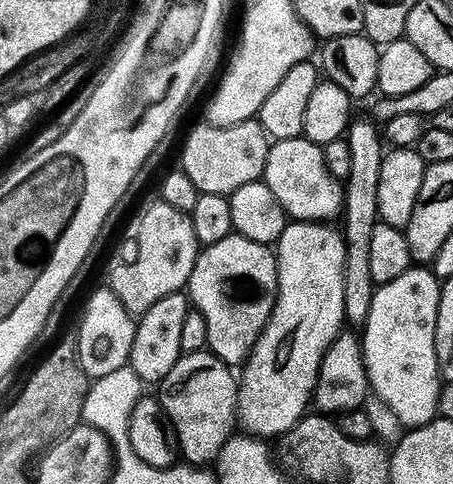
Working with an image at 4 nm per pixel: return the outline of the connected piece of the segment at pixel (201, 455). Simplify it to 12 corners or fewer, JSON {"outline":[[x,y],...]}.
{"outline":[[209,350],[160,381],[191,466],[235,435],[239,381]]}

